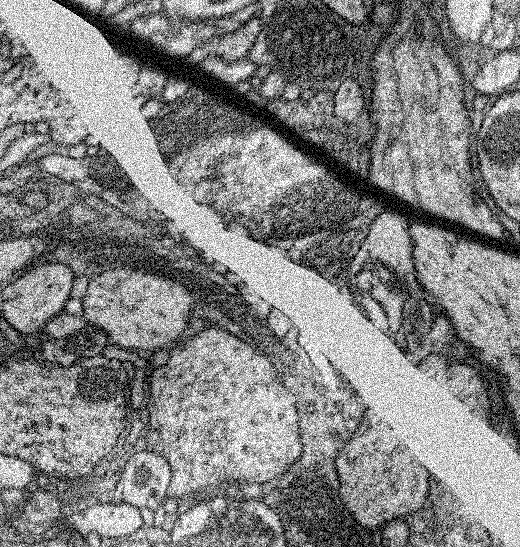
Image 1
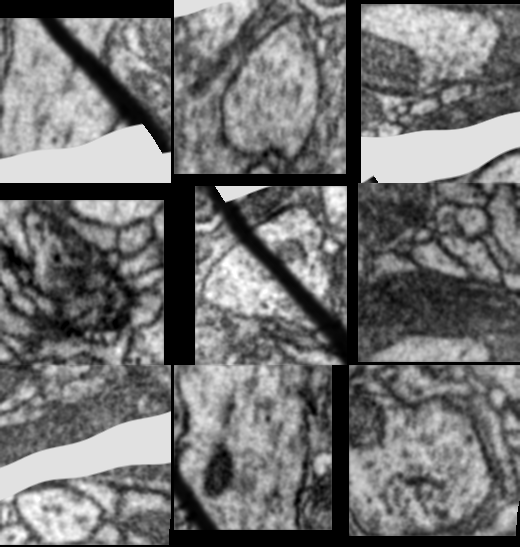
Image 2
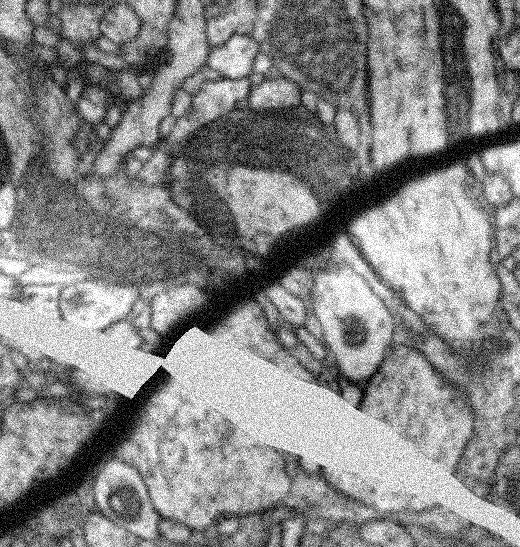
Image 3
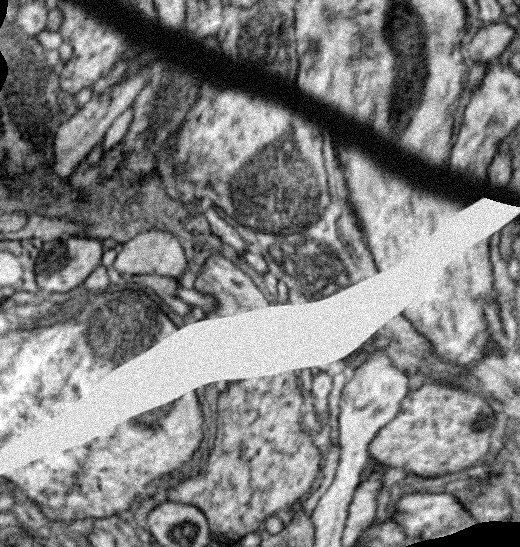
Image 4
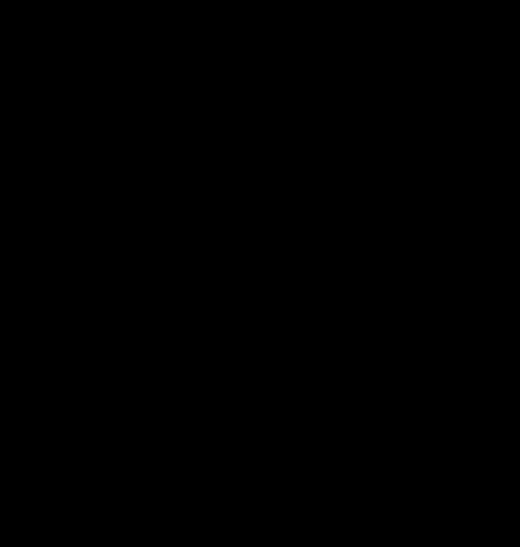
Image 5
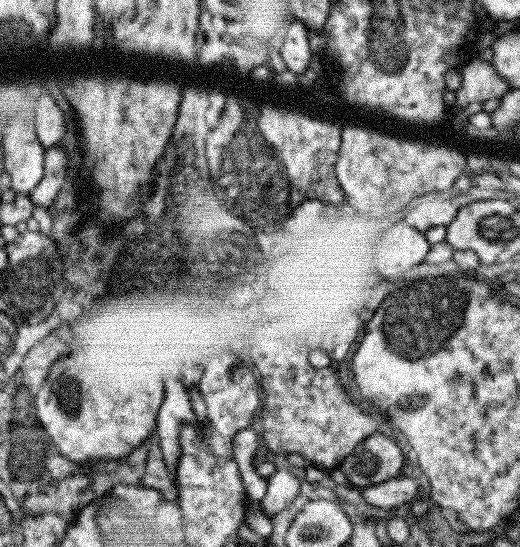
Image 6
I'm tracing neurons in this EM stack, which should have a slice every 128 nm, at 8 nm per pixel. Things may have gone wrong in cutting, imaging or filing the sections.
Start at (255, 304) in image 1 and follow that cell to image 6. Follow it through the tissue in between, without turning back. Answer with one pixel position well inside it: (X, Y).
(210, 486)

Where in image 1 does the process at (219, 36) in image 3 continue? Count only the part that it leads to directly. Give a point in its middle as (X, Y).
(234, 46)

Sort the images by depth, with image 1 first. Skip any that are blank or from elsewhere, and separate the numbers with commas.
1, 2, 3, 4, 6

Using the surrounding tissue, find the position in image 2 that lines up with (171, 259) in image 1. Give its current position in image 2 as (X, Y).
(480, 101)

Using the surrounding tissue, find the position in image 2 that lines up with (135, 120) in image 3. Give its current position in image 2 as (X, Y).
(33, 349)

